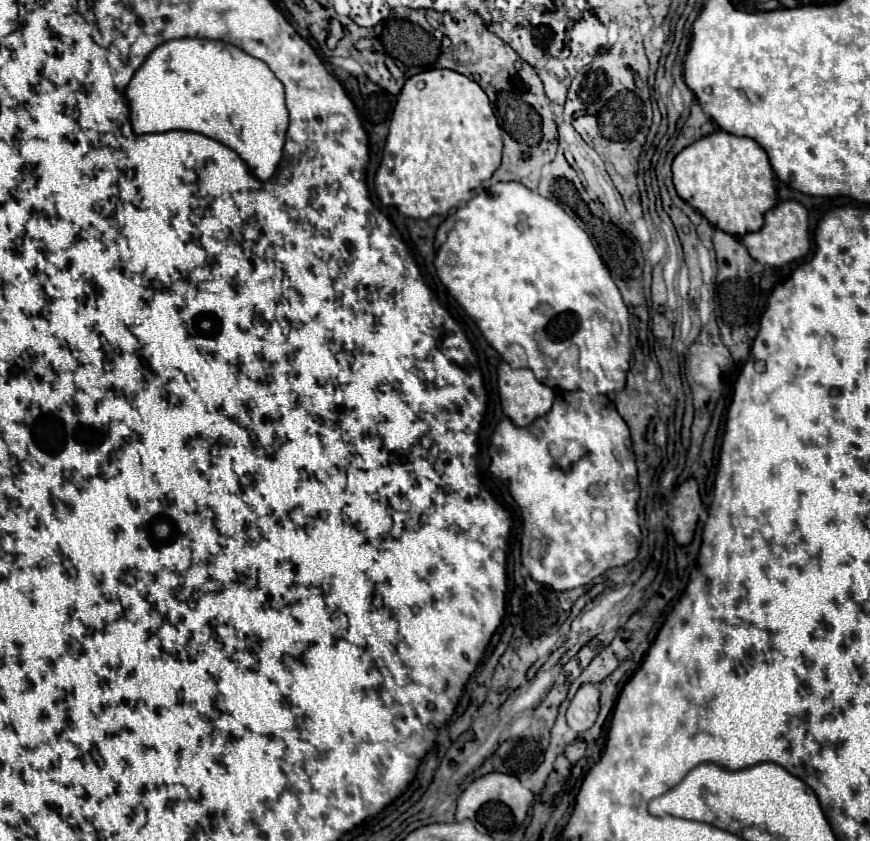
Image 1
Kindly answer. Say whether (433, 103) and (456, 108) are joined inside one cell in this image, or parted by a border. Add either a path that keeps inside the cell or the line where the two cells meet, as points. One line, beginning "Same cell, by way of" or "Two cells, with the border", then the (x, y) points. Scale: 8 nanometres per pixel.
Same cell, by way of (444, 107)

